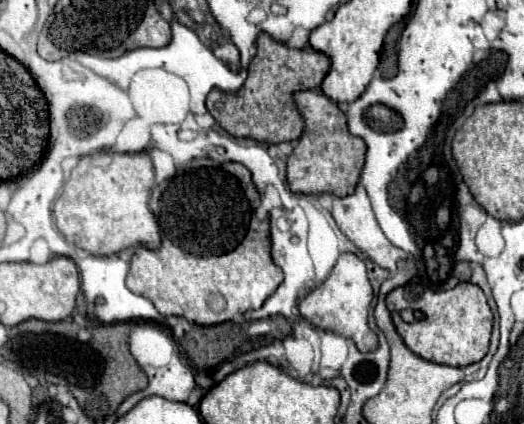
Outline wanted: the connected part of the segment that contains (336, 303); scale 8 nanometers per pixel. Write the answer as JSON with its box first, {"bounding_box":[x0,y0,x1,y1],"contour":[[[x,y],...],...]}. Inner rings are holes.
{"bounding_box":[299,254,377,352],"contour":[[[341,254],[333,266],[329,278],[313,288],[301,302],[299,312],[305,320],[323,330],[339,330],[343,336],[351,336],[361,352],[371,352],[377,348],[377,336],[367,324],[367,312],[373,298],[373,290],[367,278],[365,262],[355,254]]]}

